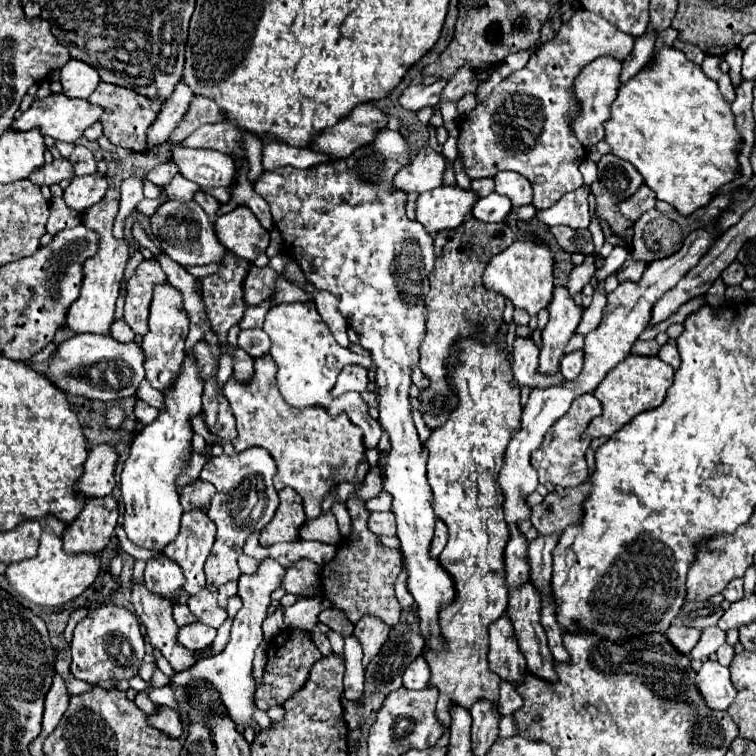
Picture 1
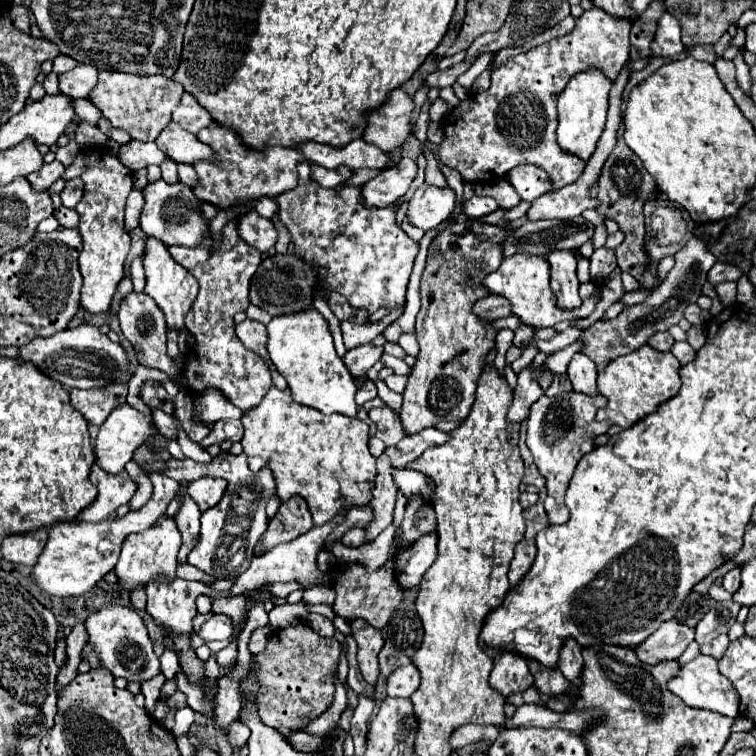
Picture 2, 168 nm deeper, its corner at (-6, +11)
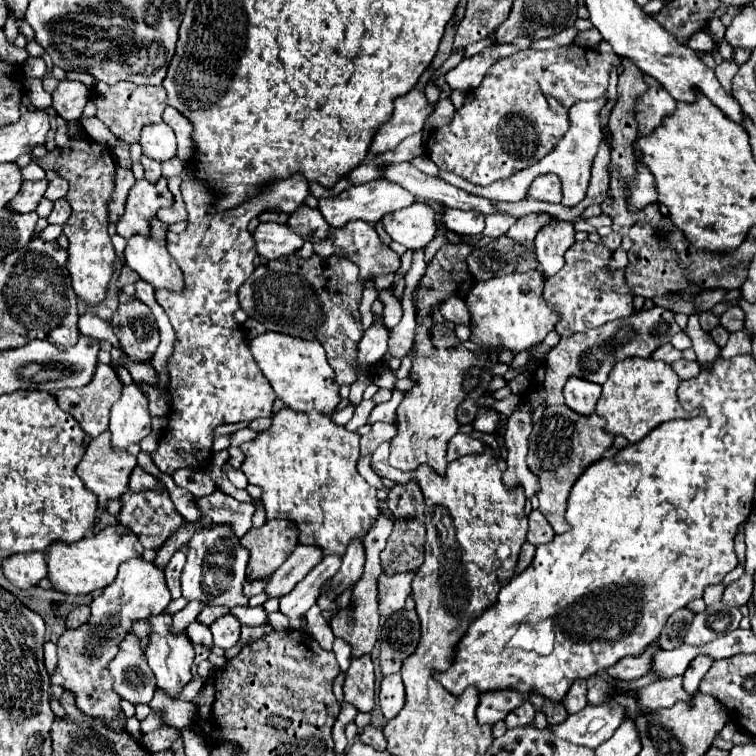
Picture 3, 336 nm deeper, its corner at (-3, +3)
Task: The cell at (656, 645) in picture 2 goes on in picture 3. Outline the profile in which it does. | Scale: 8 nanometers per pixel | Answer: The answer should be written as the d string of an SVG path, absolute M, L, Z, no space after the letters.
M648 647L648 653L642 653L640 657L624 657L616 665L612 665L606 673L614 679L640 679L648 673L648 657L652 657L652 649Z

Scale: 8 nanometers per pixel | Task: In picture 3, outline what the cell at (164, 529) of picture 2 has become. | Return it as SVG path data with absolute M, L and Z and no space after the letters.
M136 557L132 561L126 561L120 569L118 569L118 577L114 583L110 583L100 597L96 597L92 603L90 603L90 619L86 621L86 625L80 625L78 629L66 629L56 647L58 647L58 665L56 665L56 671L50 673L50 683L52 685L60 685L64 687L64 691L70 691L74 693L76 697L76 707L86 713L88 717L92 719L98 719L102 721L102 725L114 733L122 733L124 731L124 725L118 721L120 713L122 713L122 707L120 707L120 695L114 691L112 687L112 677L110 677L110 671L108 671L108 663L116 657L118 653L118 645L120 641L130 633L132 629L132 623L134 621L144 621L152 615L158 615L166 609L166 605L170 603L170 591L166 587L166 581L164 581L164 571L158 569L154 563L146 563L142 557Z

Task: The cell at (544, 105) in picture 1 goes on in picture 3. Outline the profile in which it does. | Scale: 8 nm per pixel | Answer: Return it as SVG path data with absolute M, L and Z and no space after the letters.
M606 41L598 43L598 51L580 47L560 47L560 49L528 49L498 61L488 69L484 81L466 93L464 105L454 113L452 123L438 127L430 133L426 141L426 157L436 163L438 169L452 171L474 185L490 185L500 179L508 179L516 171L534 165L544 155L548 155L556 143L566 135L570 127L568 109L578 101L592 101L606 93L612 65L620 65L620 57L612 51Z

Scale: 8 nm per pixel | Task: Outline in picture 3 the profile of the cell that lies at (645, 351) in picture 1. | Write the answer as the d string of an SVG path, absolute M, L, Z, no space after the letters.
M666 343L666 345L662 345L662 347L658 347L654 353L652 353L652 359L656 359L656 361L664 361L664 363L674 363L676 359L682 359L682 353L678 351L678 349L674 349L670 343Z

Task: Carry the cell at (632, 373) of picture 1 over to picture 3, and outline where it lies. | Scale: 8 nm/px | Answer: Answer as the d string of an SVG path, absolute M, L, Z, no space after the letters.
M640 357L618 361L612 367L608 381L602 385L602 397L596 403L596 413L606 419L608 433L624 435L630 443L638 443L658 425L686 417L686 411L682 409L676 395L678 385L680 379L664 361Z

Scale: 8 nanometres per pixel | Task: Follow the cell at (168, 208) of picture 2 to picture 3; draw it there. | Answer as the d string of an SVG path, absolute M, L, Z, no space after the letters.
M160 177L156 183L146 179L136 181L126 199L126 213L116 225L116 233L130 239L136 233L148 233L148 217L154 217L160 207L170 207L174 195L166 187L166 179Z

